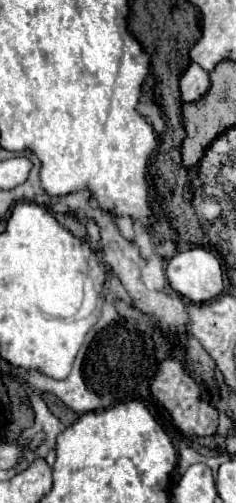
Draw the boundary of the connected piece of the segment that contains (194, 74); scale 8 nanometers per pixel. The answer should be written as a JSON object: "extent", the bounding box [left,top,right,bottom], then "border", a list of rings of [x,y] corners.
{"extent":[181,63,211,101],"border":[[[191,63],[189,69],[185,71],[185,75],[181,77],[181,99],[183,101],[197,101],[199,97],[203,97],[211,87],[209,81],[209,73],[199,67],[197,63]]]}

